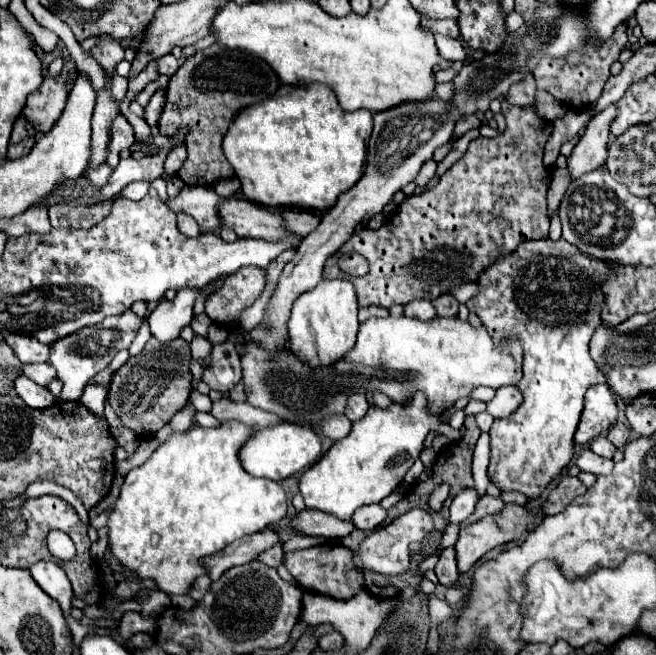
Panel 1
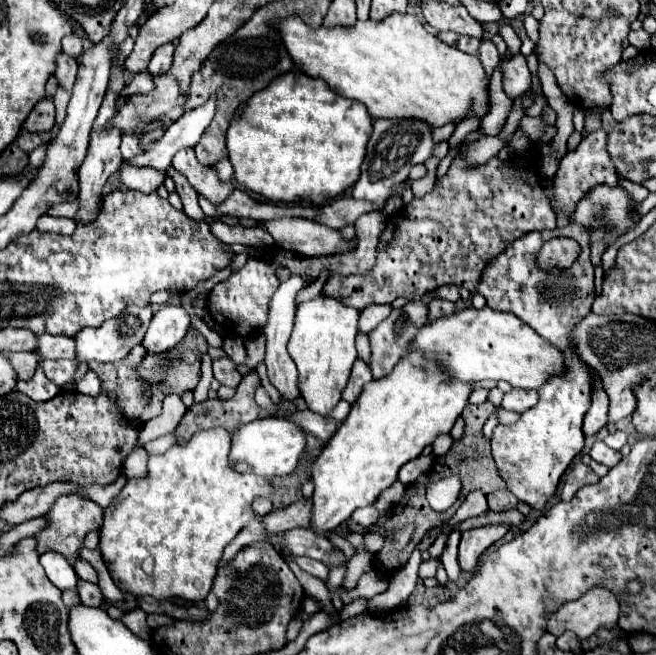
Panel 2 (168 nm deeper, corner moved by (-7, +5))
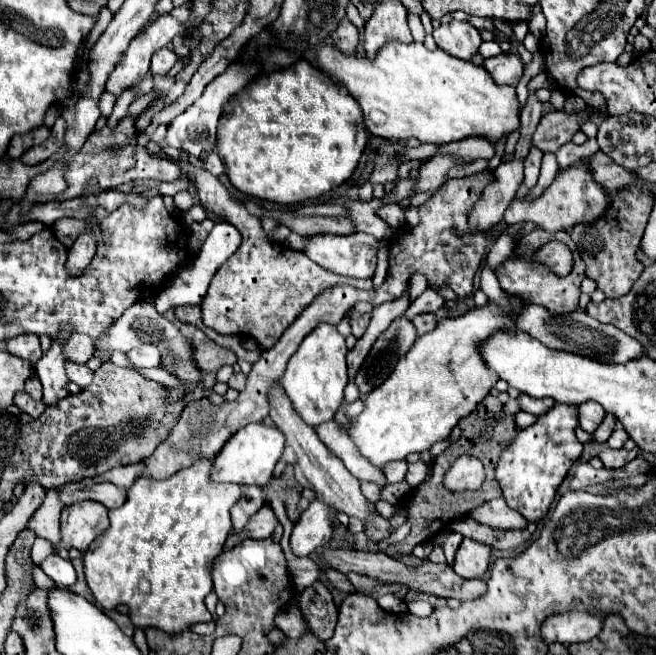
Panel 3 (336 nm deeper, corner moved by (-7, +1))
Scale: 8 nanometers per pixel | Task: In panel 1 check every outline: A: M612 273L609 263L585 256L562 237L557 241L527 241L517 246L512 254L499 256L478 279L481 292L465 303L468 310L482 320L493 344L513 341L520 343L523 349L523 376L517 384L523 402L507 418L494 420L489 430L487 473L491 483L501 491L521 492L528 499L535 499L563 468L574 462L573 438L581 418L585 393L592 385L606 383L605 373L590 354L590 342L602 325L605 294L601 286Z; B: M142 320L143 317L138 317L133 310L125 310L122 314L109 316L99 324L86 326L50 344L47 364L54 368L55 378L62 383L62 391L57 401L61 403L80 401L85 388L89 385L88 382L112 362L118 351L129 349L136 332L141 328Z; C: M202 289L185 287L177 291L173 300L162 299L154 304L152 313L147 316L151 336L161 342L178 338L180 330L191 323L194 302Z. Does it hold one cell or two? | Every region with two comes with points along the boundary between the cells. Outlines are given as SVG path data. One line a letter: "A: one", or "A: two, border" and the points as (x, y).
A: one
B: one
C: one

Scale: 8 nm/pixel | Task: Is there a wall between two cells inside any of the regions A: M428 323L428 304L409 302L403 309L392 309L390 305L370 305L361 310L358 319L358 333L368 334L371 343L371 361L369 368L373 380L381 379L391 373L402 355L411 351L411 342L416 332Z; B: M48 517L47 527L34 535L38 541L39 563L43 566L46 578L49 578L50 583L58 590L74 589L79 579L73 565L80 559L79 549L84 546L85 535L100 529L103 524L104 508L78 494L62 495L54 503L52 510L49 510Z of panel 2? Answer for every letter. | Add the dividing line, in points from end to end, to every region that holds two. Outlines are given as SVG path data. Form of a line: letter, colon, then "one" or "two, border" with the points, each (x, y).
A: two, border (392, 309), (382, 321), (367, 333)
B: two, border (40, 556), (48, 550), (54, 550), (72, 566)

